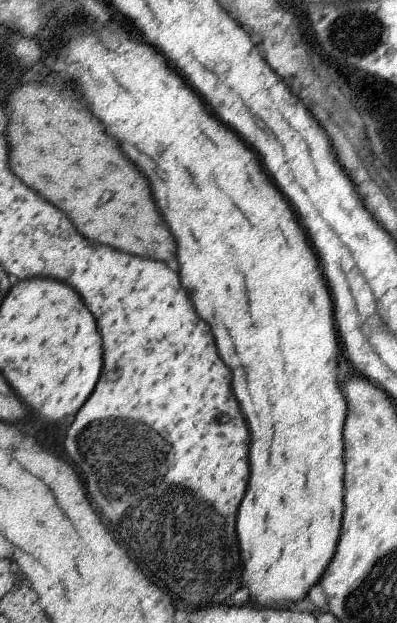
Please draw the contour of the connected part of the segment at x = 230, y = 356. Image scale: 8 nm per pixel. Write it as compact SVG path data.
M90 23L86 27L74 25L72 29L64 31L64 41L58 47L60 57L54 63L56 71L68 69L70 77L76 79L78 91L88 101L92 113L104 121L108 133L120 141L120 147L124 153L136 161L140 171L152 181L152 191L156 193L156 203L172 229L172 235L176 237L178 245L178 261L180 261L180 281L184 289L188 289L188 295L192 301L196 301L196 311L208 325L212 325L212 333L216 333L216 345L220 345L220 357L226 365L232 365L236 369L236 381L232 381L232 389L236 389L236 401L244 405L244 417L248 421L248 429L252 429L252 443L250 443L250 455L252 457L252 485L248 485L248 497L244 497L244 505L240 505L240 521L236 521L236 531L240 533L240 547L242 547L242 563L244 573L242 581L250 589L252 599L258 603L270 607L278 601L300 601L312 585L318 583L324 569L328 567L328 561L334 555L338 535L340 535L340 519L342 519L342 475L344 475L344 461L342 461L342 431L346 421L346 399L342 395L342 389L338 385L338 333L332 319L332 299L326 287L320 263L316 259L316 253L312 251L300 223L296 221L296 215L276 189L276 185L268 179L268 175L262 171L256 155L244 145L244 141L234 135L228 127L224 127L220 121L216 121L208 111L206 105L200 101L200 97L178 77L164 57L154 51L154 47L146 43L132 41L126 33L108 31L104 25Z

